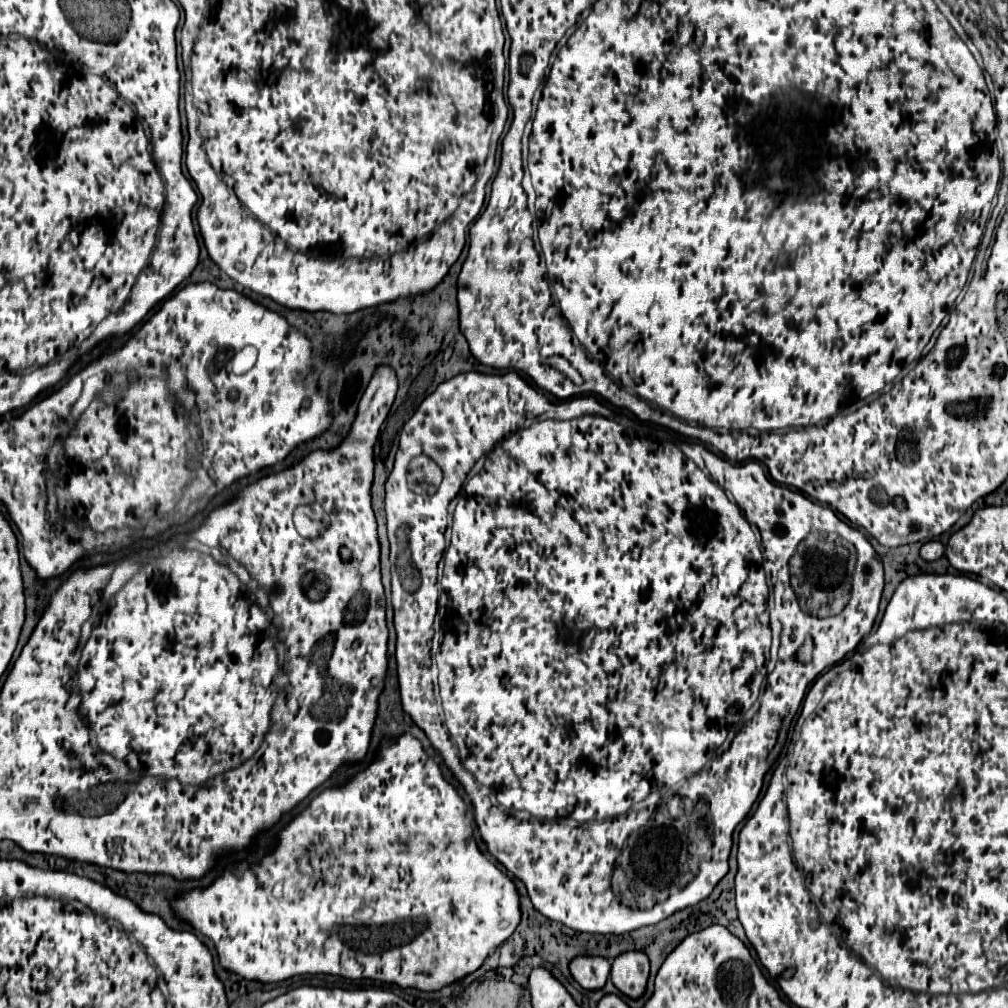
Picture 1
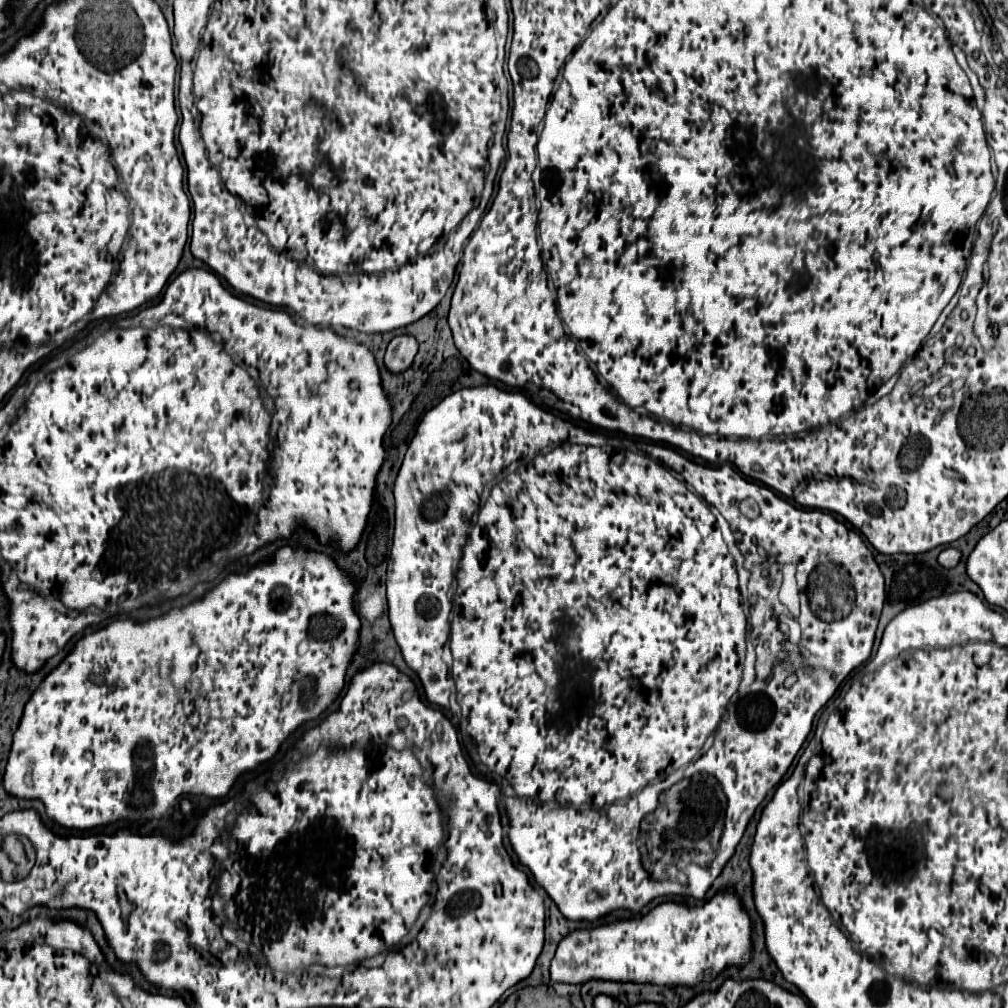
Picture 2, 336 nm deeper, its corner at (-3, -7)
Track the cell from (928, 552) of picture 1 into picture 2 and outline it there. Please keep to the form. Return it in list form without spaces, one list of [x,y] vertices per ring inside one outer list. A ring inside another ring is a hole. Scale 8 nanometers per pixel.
[[[949,547],[949,549],[943,549],[943,551],[939,553],[939,563],[941,563],[943,567],[947,567],[947,569],[955,567],[959,561],[961,561],[961,551],[959,551],[959,549]]]

